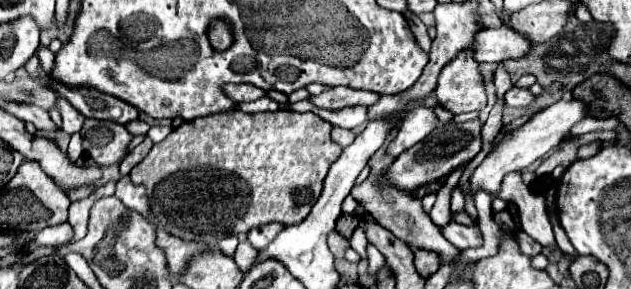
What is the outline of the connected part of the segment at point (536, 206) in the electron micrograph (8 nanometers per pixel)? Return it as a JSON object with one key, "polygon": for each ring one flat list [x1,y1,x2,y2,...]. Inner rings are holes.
{"polygon":[[510,172,502,180,498,198,514,202,518,208,518,217,523,231,540,242,544,248,554,248,554,234,548,220,546,196,532,192,524,182,520,172]]}

